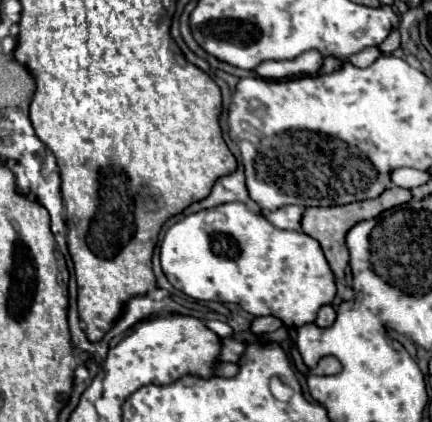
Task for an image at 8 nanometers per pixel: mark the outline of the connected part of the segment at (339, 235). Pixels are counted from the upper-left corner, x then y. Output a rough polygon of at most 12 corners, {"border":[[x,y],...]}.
{"border":[[400,186],[374,200],[306,208],[302,232],[316,238],[336,278],[348,266],[346,232],[412,200]]}

